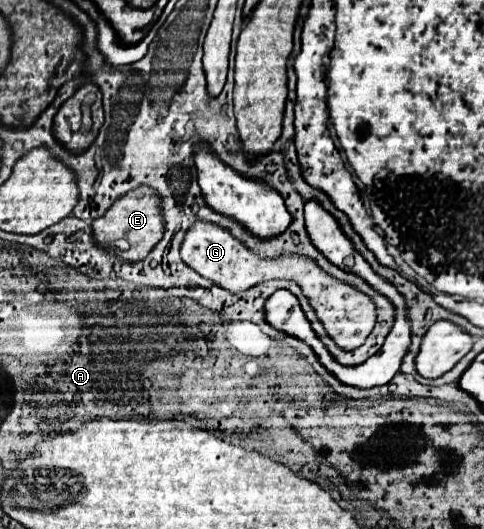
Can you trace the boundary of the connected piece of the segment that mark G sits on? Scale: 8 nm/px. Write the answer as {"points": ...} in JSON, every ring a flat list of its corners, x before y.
{"points":[[196,221,196,225,186,233,180,255,182,255,182,261,190,269,194,269,198,275,210,279,214,285,218,285,230,293,246,291,262,281,270,281,270,279,290,279,290,281,298,283,302,293,308,297,312,309,316,311,318,321,324,325,326,333,344,351,352,351,352,349,360,347,366,341,366,337,370,335,370,331,374,329,376,307,370,301,370,297,366,297,358,289,338,281,338,279,330,277,308,257,288,255,288,257,280,257,280,259,260,259,254,253,250,253,240,241,232,239,232,235,226,229,222,229,214,223,204,223,204,221]]}

